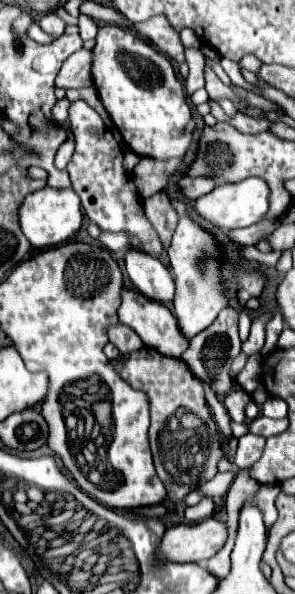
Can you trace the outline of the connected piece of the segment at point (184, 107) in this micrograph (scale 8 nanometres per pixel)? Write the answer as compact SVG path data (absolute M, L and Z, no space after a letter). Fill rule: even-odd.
M113 23L99 27L93 47L93 85L133 153L155 159L183 157L187 153L191 131L183 133L183 129L191 121L191 109L185 89L171 61L133 31Z

